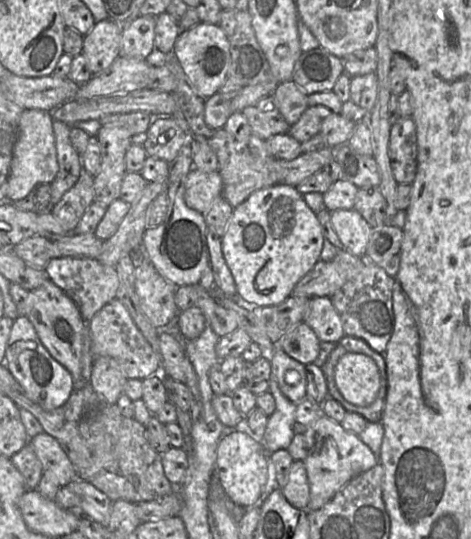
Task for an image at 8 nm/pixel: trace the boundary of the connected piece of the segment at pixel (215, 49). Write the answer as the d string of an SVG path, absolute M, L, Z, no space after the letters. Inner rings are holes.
M200 22L190 29L181 30L171 54L179 61L195 90L204 99L218 93L228 77L229 37L217 24Z

